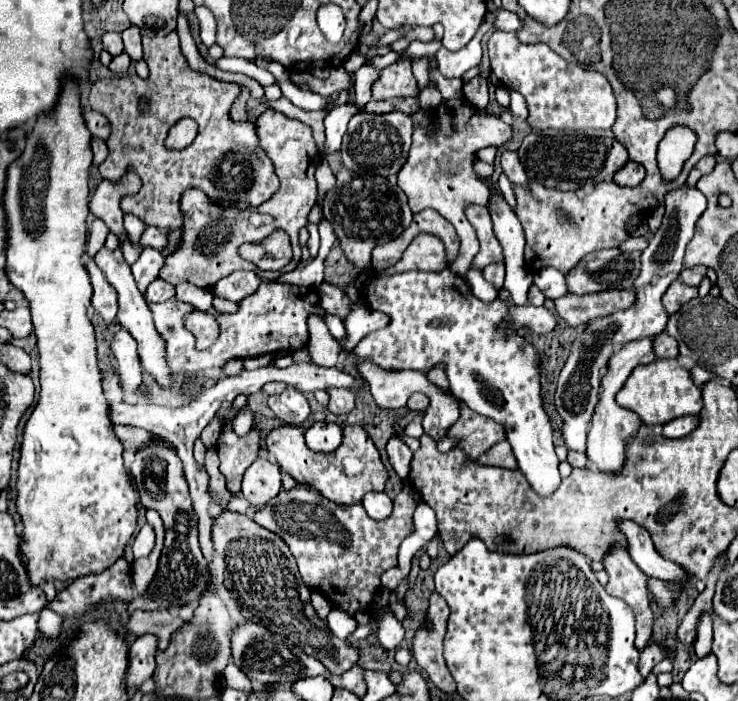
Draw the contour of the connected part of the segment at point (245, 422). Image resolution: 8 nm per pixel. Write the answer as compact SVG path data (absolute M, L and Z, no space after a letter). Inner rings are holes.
M240 409L236 419L232 421L232 425L234 425L234 431L238 435L246 435L252 427L252 409Z

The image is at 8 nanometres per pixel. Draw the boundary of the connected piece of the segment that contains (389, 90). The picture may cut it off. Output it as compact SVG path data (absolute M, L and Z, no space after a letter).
M400 61L400 65L390 65L384 69L384 77L372 89L372 99L390 99L390 97L416 97L418 83L412 75L412 65L408 61Z

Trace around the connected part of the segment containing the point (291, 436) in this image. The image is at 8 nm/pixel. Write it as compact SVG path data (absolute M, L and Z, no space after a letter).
M280 425L272 429L266 437L266 447L270 455L274 455L282 471L286 471L298 483L318 489L326 499L338 505L354 505L360 503L364 493L368 491L384 491L384 483L388 479L378 449L362 425L348 425L340 449L330 455L314 453L312 449L308 449L302 427L290 427L290 425Z

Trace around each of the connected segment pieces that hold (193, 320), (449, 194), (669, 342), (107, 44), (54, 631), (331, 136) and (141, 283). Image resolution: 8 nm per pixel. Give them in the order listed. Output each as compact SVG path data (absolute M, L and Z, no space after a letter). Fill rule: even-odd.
M194 311L188 315L188 321L186 321L188 329L194 333L196 337L196 347L198 349L206 349L208 345L212 345L212 341L216 341L220 329L216 325L216 319L214 317L208 317L206 313L202 311Z
M464 97L442 101L436 109L432 109L432 127L416 127L412 133L410 157L398 173L398 185L406 193L408 205L414 213L434 209L454 225L460 237L460 253L450 265L450 271L456 271L456 275L464 275L470 269L472 259L480 249L478 237L464 215L464 205L488 205L492 197L490 187L484 185L474 171L478 151L484 147L504 147L512 135L512 127L506 125L498 115L490 115L486 109L476 109Z
M660 333L660 337L654 337L654 343L652 343L652 349L654 349L654 355L656 357L678 357L678 345L676 345L676 339L670 337L668 333Z
M110 31L110 33L104 33L102 35L102 43L104 43L104 49L112 55L112 57L116 57L116 55L120 55L124 49L122 49L122 37L118 35L118 33L114 33L114 31Z
M44 607L40 612L40 633L48 635L48 637L58 637L60 635L60 623L62 623L62 617L56 615L52 609Z
M349 97L346 105L340 105L336 109L332 109L328 113L328 117L324 119L324 125L326 125L326 141L324 141L324 149L322 149L322 157L330 155L330 153L336 153L340 149L340 143L342 143L342 137L346 133L346 125L348 121L358 113L358 107L353 103L349 103Z
M146 249L144 255L140 255L140 259L132 265L132 275L141 293L146 293L147 286L159 277L163 265L164 257L162 253L156 253L156 249Z

